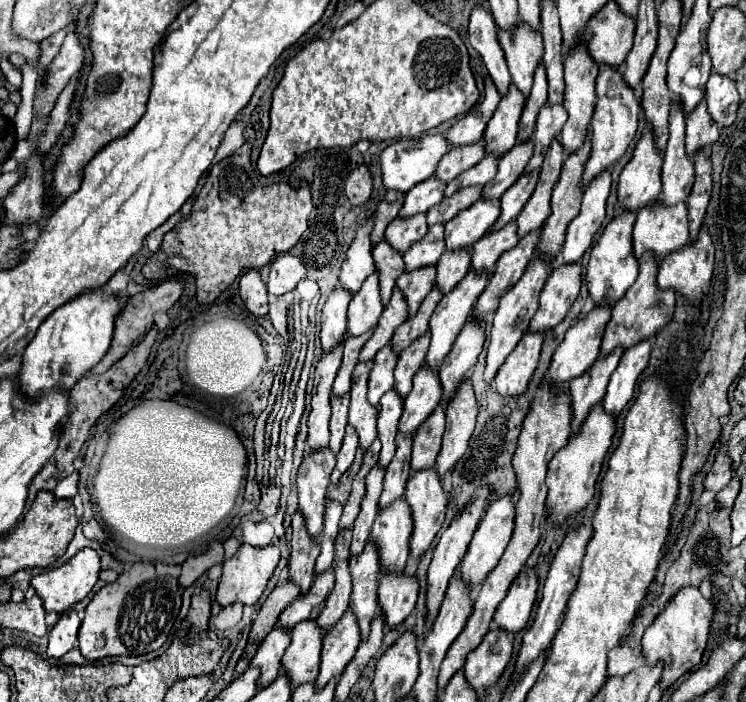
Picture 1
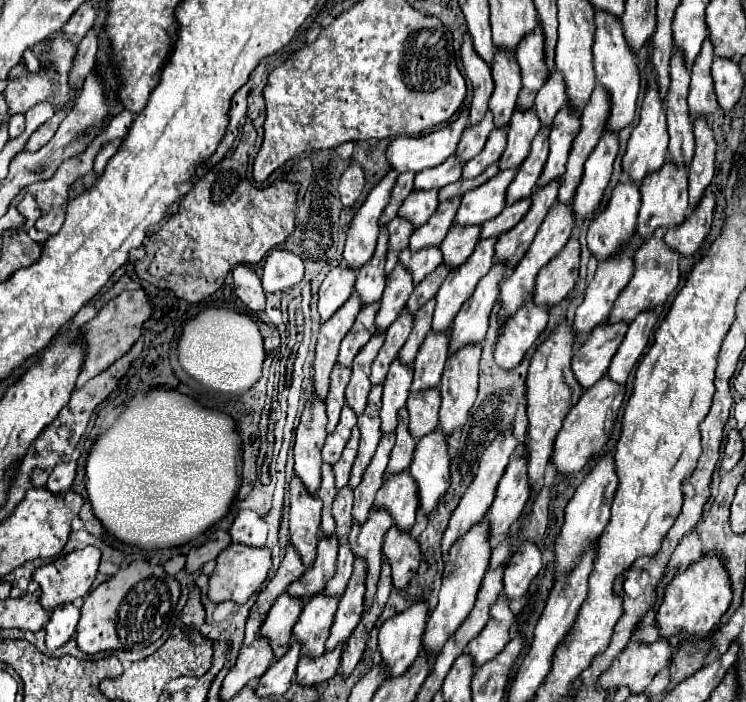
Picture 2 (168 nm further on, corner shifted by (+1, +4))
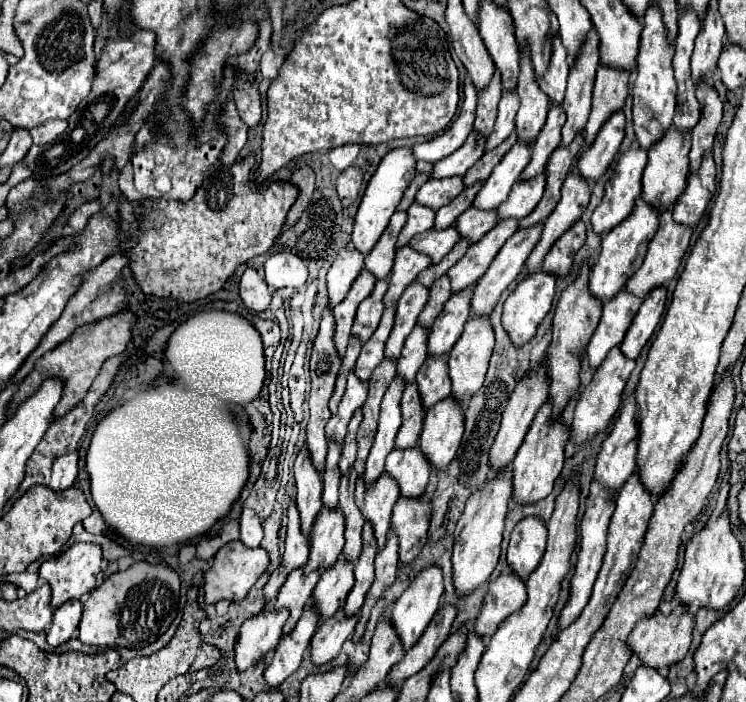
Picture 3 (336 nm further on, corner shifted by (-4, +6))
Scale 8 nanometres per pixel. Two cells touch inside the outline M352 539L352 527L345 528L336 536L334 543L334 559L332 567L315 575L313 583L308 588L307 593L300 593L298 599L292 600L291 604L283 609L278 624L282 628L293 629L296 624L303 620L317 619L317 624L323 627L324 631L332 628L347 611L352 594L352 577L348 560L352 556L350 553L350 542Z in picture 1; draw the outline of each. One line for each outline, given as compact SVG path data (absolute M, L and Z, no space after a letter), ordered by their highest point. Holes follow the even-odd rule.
M352 527L345 528L336 536L334 543L334 559L332 570L336 578L334 588L331 589L325 601L323 611L317 617L317 624L324 631L332 628L347 611L352 594L352 577L348 560L350 553L350 542L352 539Z
M332 567L315 575L313 583L307 593L300 593L298 599L292 600L291 604L283 609L278 624L282 628L293 629L296 624L303 620L316 619L323 611L327 596L335 585L335 576Z

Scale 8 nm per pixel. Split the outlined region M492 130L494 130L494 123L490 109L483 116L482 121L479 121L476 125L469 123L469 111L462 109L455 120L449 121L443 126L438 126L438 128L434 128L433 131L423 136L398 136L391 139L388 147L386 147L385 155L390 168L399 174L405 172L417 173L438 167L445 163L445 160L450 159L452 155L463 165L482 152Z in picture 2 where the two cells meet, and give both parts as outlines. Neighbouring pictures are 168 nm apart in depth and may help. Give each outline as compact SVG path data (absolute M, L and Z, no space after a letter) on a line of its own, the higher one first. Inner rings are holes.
M462 109L455 120L449 121L449 123L443 126L438 126L438 128L434 128L433 131L423 136L398 136L391 139L385 151L390 168L402 174L405 172L417 173L422 172L422 170L438 167L455 154L462 131L466 129L468 124L469 111Z
M488 109L482 121L479 121L476 125L469 123L466 129L462 131L454 154L455 159L463 165L472 160L474 156L478 156L484 149L492 130L494 130L493 115L491 110Z

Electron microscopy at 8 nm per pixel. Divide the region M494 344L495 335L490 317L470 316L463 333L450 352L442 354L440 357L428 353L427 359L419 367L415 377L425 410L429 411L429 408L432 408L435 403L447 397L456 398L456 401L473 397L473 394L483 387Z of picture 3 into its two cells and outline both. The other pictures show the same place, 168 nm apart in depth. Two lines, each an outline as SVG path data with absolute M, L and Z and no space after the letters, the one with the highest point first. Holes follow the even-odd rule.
M470 316L459 340L448 352L448 373L452 383L450 397L456 398L456 401L462 401L464 398L473 397L473 394L483 387L494 344L495 335L490 317Z
M428 353L415 377L426 411L435 403L450 397L452 383L448 373L448 353L436 357Z

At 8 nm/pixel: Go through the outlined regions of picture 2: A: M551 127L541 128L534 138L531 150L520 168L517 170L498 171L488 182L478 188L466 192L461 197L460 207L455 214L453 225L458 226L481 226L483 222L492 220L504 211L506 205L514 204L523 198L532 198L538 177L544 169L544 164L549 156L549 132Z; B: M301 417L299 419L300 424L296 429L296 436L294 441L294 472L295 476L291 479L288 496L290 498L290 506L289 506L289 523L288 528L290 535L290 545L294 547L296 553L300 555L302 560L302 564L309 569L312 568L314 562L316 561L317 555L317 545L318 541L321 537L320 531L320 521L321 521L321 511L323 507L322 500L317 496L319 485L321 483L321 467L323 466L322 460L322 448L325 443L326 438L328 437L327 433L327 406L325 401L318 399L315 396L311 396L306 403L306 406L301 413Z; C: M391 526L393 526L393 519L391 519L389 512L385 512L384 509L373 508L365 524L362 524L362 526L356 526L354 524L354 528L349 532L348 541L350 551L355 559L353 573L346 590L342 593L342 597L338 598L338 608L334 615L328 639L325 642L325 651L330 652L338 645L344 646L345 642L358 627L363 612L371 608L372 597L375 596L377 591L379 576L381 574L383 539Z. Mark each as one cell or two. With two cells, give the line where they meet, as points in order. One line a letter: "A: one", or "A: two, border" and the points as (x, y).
A: two, border (517, 170), (505, 191), (504, 200), (506, 204)
B: two, border (295, 476), (309, 493), (316, 495)
C: two, border (355, 559), (359, 558), (365, 564), (365, 591), (362, 602), (365, 610)

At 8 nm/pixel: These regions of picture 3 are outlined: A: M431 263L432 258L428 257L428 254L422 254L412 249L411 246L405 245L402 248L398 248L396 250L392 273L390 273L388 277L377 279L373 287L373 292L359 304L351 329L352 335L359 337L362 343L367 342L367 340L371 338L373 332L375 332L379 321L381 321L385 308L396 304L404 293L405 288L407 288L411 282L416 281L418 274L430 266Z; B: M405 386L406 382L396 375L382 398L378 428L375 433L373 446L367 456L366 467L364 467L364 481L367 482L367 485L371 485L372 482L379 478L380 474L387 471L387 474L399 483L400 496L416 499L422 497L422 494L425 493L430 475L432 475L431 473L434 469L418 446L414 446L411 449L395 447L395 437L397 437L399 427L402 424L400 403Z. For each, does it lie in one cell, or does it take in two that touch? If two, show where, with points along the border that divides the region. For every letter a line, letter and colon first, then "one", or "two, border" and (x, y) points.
A: two, border (389, 276), (387, 289), (382, 297), (383, 303), (386, 306)
B: two, border (396, 447), (385, 458), (383, 467), (386, 470)

